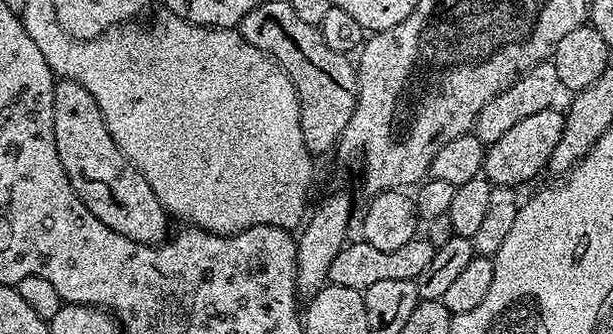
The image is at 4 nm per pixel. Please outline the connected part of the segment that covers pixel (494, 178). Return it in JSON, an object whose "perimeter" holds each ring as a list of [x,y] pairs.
{"perimeter":[[[558,108],[541,110],[533,116],[526,117],[525,120],[520,120],[520,124],[508,128],[508,132],[500,136],[500,140],[486,146],[482,174],[489,180],[491,186],[522,188],[525,182],[532,181],[538,173],[546,170],[552,151],[562,139],[565,123],[563,111]]]}

